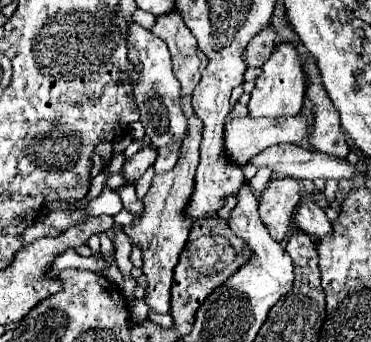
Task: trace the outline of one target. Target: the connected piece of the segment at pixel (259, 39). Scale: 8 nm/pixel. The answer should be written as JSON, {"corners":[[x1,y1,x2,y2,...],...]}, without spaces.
{"corners":[[269,24,261,32,257,32,255,38,251,38,251,42,243,52,243,60,247,62,249,68,257,68,269,58,273,48,275,48,275,28,273,24]]}

